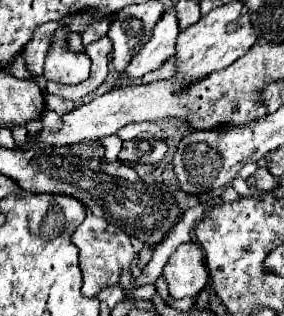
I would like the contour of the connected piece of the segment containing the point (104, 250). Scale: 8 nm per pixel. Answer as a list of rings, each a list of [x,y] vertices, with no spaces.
[[[88,214],[86,220],[76,228],[76,232],[72,234],[72,242],[80,250],[80,270],[84,276],[82,294],[88,298],[98,296],[98,292],[106,286],[118,284],[122,272],[130,268],[134,260],[134,248],[132,248],[130,236],[124,230],[116,228],[114,224],[108,224],[108,220],[98,218],[94,214]]]

